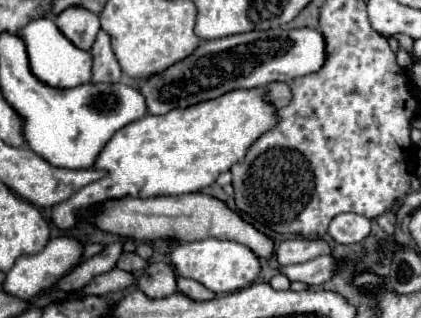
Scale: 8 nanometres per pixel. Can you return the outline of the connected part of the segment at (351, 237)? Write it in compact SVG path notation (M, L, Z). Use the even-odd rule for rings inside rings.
M339 214L329 224L329 234L339 244L361 242L371 232L371 222L359 214Z

